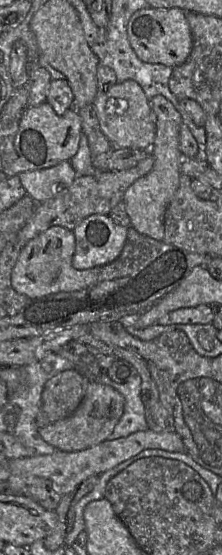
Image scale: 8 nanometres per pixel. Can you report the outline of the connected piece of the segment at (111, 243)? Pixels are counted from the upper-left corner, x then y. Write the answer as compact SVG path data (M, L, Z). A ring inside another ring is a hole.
M93 214L82 220L73 232L75 235L75 253L72 265L75 269L86 270L93 267L102 267L114 261L124 247L128 228L115 223L109 215Z

